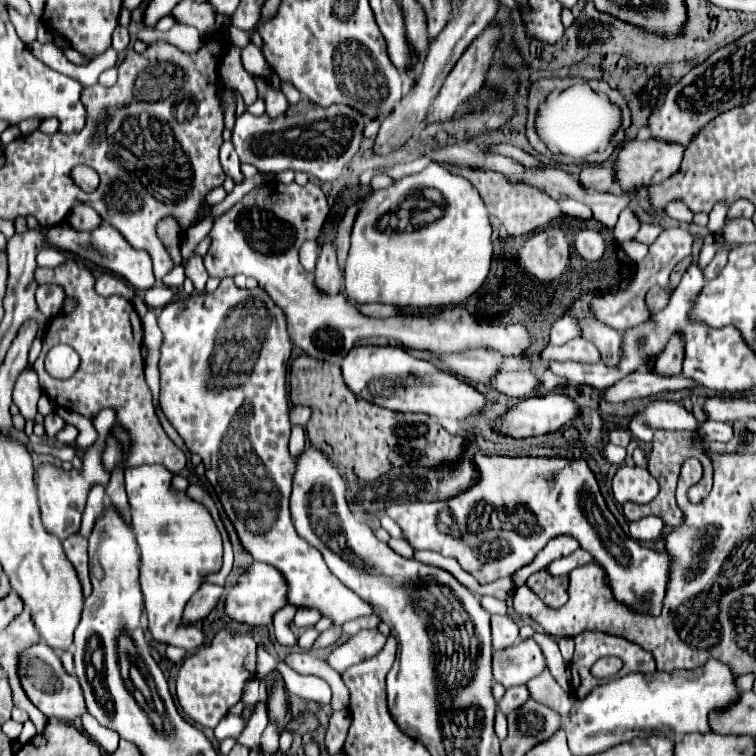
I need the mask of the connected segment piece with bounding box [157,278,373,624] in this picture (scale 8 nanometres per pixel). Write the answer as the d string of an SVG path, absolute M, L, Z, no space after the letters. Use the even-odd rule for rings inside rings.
M231 278L221 280L215 292L195 292L187 298L167 304L159 318L159 328L163 332L161 342L161 408L171 426L185 440L193 454L199 454L205 462L205 478L217 490L227 516L231 518L245 550L259 562L271 564L285 576L289 584L289 602L293 606L317 608L323 616L333 618L335 624L345 624L359 616L373 614L373 608L365 604L357 594L339 582L339 578L327 568L321 552L301 540L289 516L289 496L293 480L293 458L289 454L289 398L287 398L287 362L293 350L293 342L287 332L285 312L271 300L265 290L237 288ZM253 296L265 296L265 310L269 310L269 328L265 328L265 340L261 340L261 350L255 342L245 342L239 338L229 338L229 344L217 356L217 346L221 344L221 328L225 326L225 316L233 308L241 308L245 300Z

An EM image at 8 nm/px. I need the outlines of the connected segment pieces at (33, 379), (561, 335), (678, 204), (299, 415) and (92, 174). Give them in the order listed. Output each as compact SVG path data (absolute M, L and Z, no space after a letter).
M27 370L17 378L15 392L13 392L13 402L19 406L25 420L35 422L39 396L41 396L41 388L37 384L37 374L33 370Z
M565 314L563 318L559 318L559 320L553 324L551 342L549 342L549 344L561 346L561 344L569 342L571 338L579 338L579 336L581 336L581 324L579 324L573 316Z
M677 198L665 204L665 212L667 212L667 216L671 216L673 220L679 220L679 222L693 220L693 212L687 208L687 204L683 200L677 200Z
M295 406L295 408L291 408L291 422L293 424L305 426L309 418L311 418L311 408L307 408L307 406Z
M77 166L73 170L73 180L85 192L93 192L99 186L99 174L87 166Z

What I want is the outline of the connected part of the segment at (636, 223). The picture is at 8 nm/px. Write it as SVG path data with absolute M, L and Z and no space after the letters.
M627 208L627 210L621 212L619 222L617 222L615 230L613 230L615 240L617 240L617 242L623 242L625 238L627 238L627 240L629 240L629 238L635 238L635 234L637 234L639 228L641 228L641 220L637 218L637 214L635 214L631 208Z

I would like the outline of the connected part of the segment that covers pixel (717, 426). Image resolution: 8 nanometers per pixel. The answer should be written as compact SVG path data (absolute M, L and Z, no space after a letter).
M705 422L701 426L701 438L705 440L705 444L711 442L729 442L735 436L735 430L731 424L723 424L723 422Z

